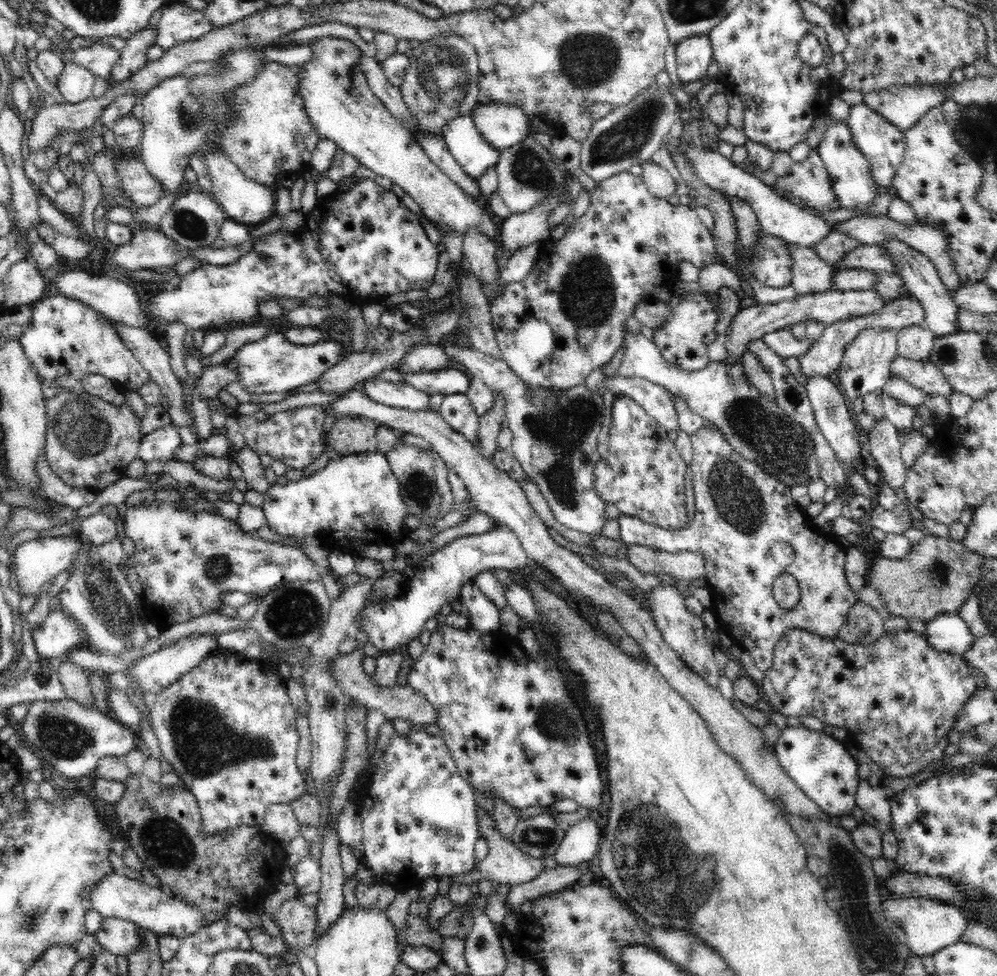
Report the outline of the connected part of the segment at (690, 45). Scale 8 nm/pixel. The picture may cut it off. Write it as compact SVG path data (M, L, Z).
M709 35L692 36L677 44L677 74L685 83L707 80L706 70L714 58Z

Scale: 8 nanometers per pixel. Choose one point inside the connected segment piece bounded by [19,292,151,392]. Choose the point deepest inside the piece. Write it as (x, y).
(65, 337)

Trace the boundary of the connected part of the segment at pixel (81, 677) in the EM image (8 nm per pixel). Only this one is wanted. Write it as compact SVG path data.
M68 661L61 662L58 667L58 678L62 681L66 698L84 707L95 702L89 674L90 671L85 671Z

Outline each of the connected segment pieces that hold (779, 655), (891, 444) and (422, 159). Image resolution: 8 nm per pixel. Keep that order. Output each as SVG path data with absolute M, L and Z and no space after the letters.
M788 629L776 641L773 661L759 683L763 698L784 716L814 716L823 723L846 728L856 736L864 753L881 766L880 786L888 776L912 776L928 770L932 761L942 759L948 746L947 735L964 703L980 688L969 672L963 655L936 650L924 634L912 629L886 633L872 644L854 644L839 636L832 640L806 629Z
M884 417L874 423L867 436L870 452L880 471L880 483L892 489L902 489L907 468L900 454L902 443L898 439L898 427Z
M324 36L311 46L313 58L301 67L298 74L298 93L304 101L304 109L310 118L312 127L319 133L320 140L328 139L336 143L337 148L356 157L362 166L370 168L372 172L380 174L398 184L421 207L423 214L436 223L446 224L458 234L466 234L470 230L477 230L492 240L499 236L500 221L490 212L478 204L472 196L468 196L438 165L434 164L415 141L411 134L392 114L384 103L370 90L366 77L360 69L362 52L357 46L342 38Z

